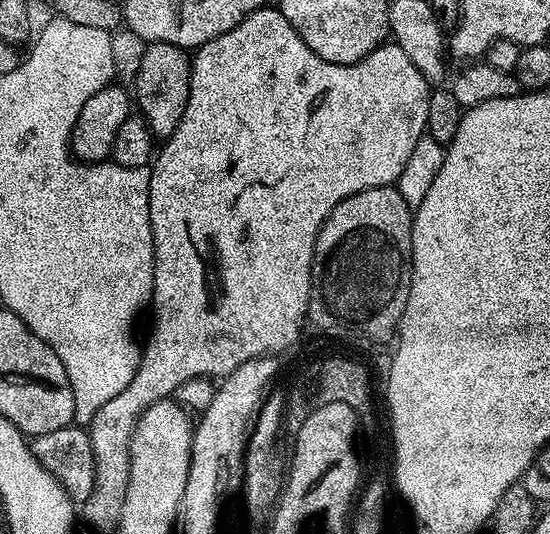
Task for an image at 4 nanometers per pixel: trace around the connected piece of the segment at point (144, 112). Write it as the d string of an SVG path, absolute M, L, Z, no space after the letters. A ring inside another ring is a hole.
M152 42L145 48L148 49L141 54L140 65L136 68L136 92L134 88L134 100L138 105L139 115L143 116L144 120L147 121L148 128L151 129L153 137L157 141L163 142L174 134L174 130L186 110L188 91L190 90L190 78L192 77L192 66L189 53L174 44Z

